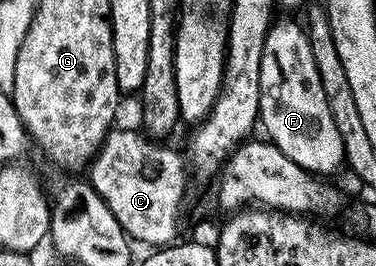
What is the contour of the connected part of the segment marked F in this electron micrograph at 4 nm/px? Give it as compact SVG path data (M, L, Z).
M276 20L267 30L265 47L261 55L261 99L259 100L258 124L263 125L266 140L276 145L293 163L316 175L331 175L344 168L341 134L329 111L329 103L325 103L325 90L321 87L321 75L317 75L317 63L313 63L311 41L307 38L307 30L295 21Z

